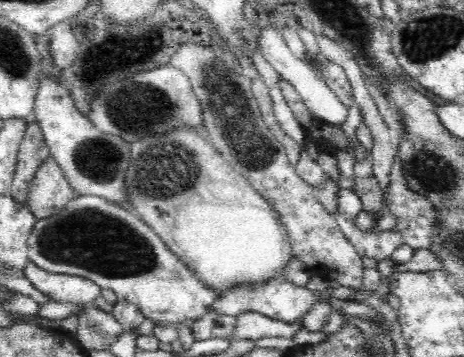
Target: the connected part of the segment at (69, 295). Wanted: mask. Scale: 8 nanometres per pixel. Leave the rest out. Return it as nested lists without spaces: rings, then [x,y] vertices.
[[[30,260],[23,272],[38,290],[58,303],[90,303],[101,297],[101,288],[80,276],[50,273]]]

